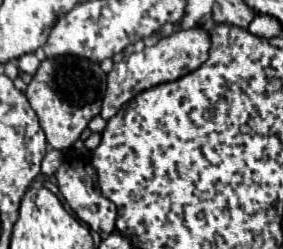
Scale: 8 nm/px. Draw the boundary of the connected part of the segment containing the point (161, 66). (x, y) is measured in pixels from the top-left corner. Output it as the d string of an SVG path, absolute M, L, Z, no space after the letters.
M196 24L194 28L188 28L188 30L180 28L180 30L172 32L170 36L160 38L152 46L144 46L144 50L138 54L124 56L122 60L118 60L114 64L114 68L108 74L108 90L106 90L106 96L102 102L100 116L104 120L110 120L138 92L164 84L164 82L178 80L180 76L186 76L188 72L200 68L208 58L208 48L210 48L210 34L202 26Z

